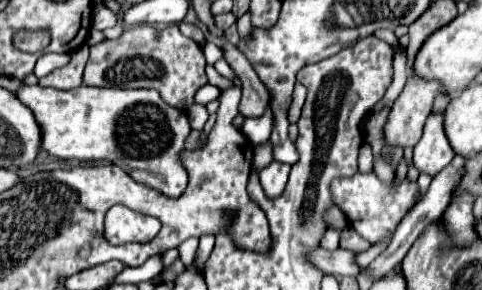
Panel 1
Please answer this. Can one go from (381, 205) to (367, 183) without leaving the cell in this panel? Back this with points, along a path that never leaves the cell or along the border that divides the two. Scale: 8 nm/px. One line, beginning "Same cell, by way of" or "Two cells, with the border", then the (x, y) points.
Same cell, by way of (370, 196)

